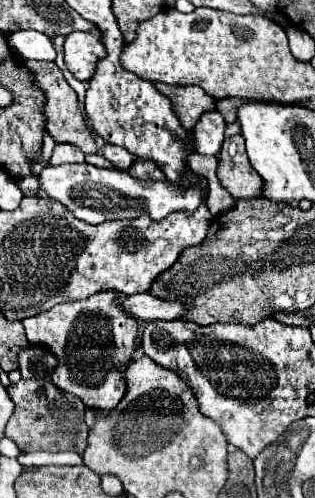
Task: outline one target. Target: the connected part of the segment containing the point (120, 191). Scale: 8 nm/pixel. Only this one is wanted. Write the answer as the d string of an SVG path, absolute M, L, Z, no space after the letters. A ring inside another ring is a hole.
M85 162L67 166L45 166L39 174L39 182L53 200L65 204L79 220L87 224L101 224L105 220L133 220L141 216L141 212L145 212L151 220L159 222L171 212L191 214L205 200L205 194L199 186L181 188L165 180L139 180L127 172L103 170Z

